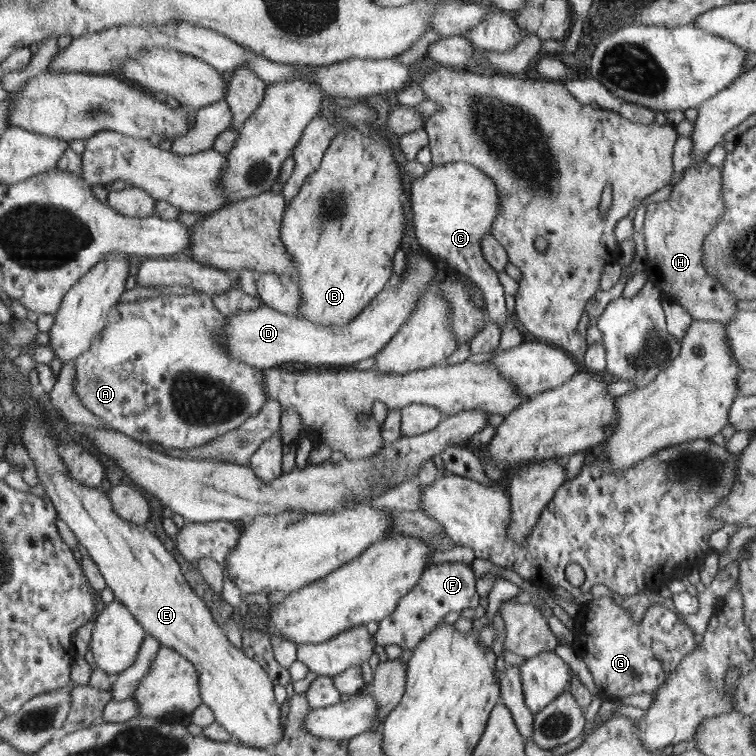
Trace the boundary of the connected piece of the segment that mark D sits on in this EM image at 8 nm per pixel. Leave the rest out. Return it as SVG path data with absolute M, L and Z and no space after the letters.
M420 250L406 253L404 274L401 275L403 283L387 284L346 326L314 324L306 318L288 316L264 304L256 309L236 310L228 315L228 326L223 331L223 348L228 349L228 356L234 360L260 369L284 367L287 362L347 367L374 357L395 339L419 306L423 294L440 280L442 273L437 270L436 262Z

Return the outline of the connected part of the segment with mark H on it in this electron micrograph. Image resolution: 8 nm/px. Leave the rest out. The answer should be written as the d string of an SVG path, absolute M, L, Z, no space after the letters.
M705 159L698 166L684 170L678 184L672 186L668 200L647 206L643 231L648 255L644 261L644 272L665 297L684 306L693 320L726 324L738 312L738 298L728 292L718 278L711 276L702 258L705 250L703 241L711 235L719 223L719 216L724 213L721 190L721 168L714 168Z

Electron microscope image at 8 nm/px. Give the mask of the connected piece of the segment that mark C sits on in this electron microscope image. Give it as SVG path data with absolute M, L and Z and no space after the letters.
M458 161L455 163L444 163L442 165L430 167L422 175L415 178L410 184L411 195L411 226L414 228L414 236L421 247L426 248L428 252L444 261L446 266L454 268L462 276L468 278L481 288L486 300L487 319L492 320L500 331L506 328L508 322L508 306L504 300L504 288L498 280L496 270L491 268L483 256L482 241L484 236L490 236L491 228L494 227L495 220L499 215L499 204L502 204L499 196L499 188L496 182L492 180L482 169L475 165Z

